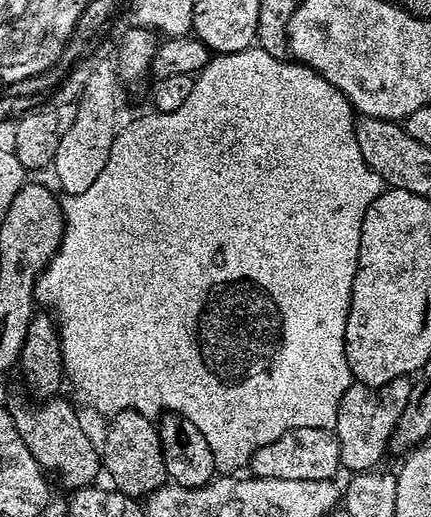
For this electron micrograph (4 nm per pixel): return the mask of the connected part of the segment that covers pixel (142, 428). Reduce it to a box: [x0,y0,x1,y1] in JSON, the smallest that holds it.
[102,411,168,497]

